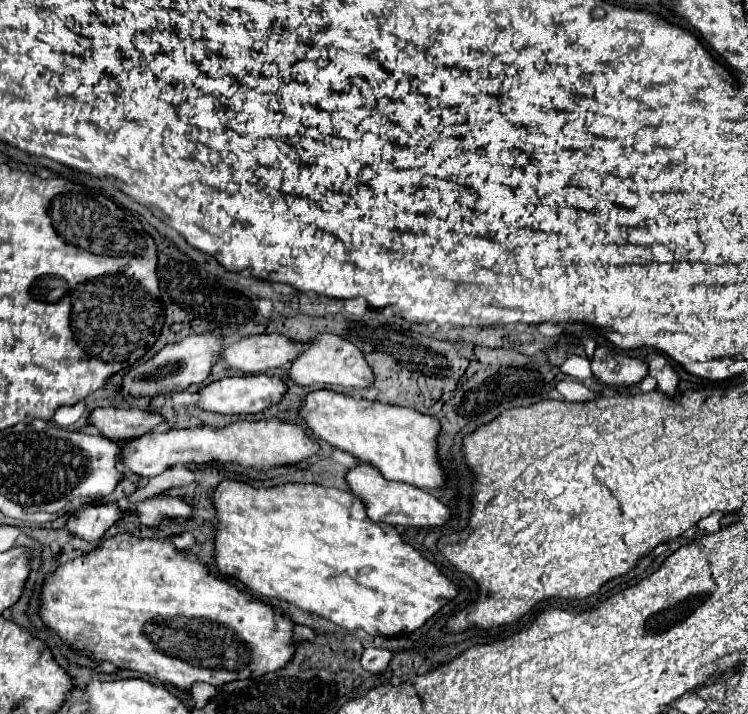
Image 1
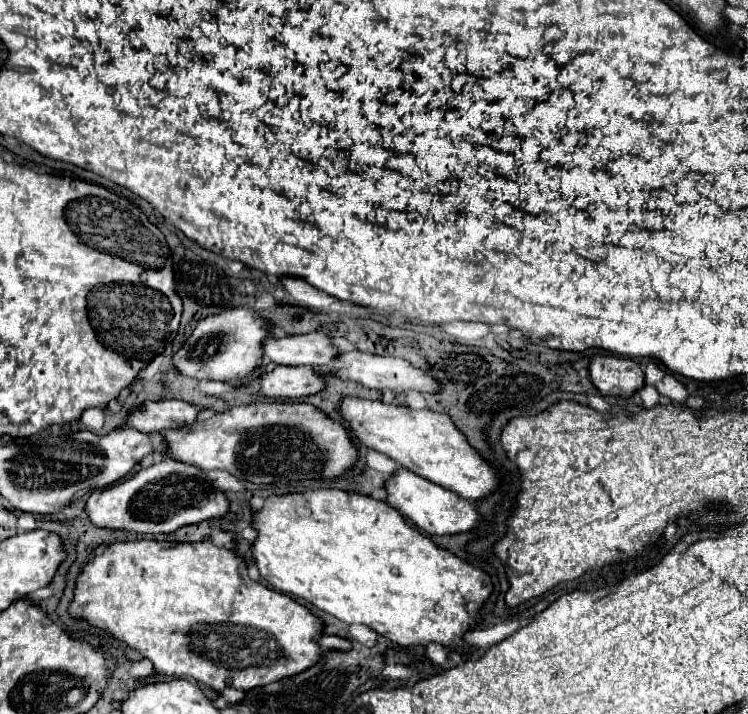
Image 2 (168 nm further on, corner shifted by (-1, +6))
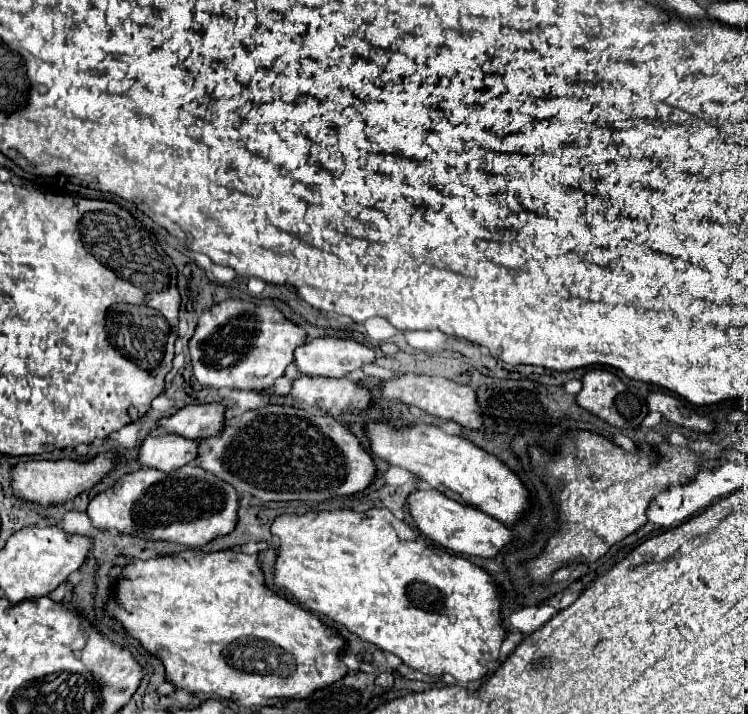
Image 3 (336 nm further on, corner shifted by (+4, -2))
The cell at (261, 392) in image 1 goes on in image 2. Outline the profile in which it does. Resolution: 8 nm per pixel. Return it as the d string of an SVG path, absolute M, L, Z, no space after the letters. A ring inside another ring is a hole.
M275 366L271 374L257 378L259 394L265 398L305 398L325 388L321 374L311 366Z

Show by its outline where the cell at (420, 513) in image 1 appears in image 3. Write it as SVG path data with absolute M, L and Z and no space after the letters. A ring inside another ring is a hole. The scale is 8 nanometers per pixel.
M414 490L408 494L406 508L418 526L418 530L436 546L442 546L446 550L454 550L464 556L482 556L492 558L498 554L498 550L512 540L512 532L498 522L496 518L472 508L464 506L456 500L446 498L438 490Z

